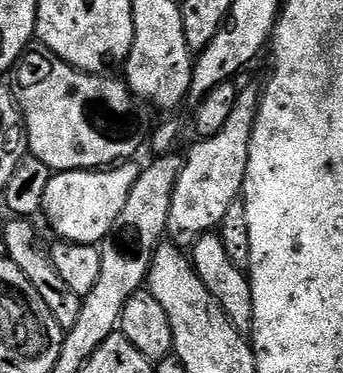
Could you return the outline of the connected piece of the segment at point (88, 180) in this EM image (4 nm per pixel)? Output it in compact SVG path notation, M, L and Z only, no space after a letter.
M121 162L103 170L55 172L46 185L41 212L58 235L57 238L76 245L100 244L122 213L130 190L141 174L143 166L136 163L138 162Z

